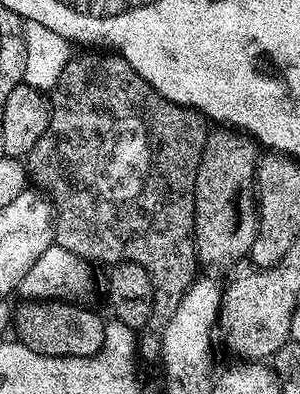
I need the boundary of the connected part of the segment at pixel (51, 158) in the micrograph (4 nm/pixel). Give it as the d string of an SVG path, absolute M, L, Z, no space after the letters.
M96 53L100 55L73 54L66 69L62 69L62 77L58 77L56 86L50 92L52 101L52 116L46 133L34 145L34 149L26 157L26 166L31 178L41 183L41 188L50 187L56 191L54 201L56 204L57 219L54 223L54 243L62 249L70 249L78 258L89 264L108 263L137 263L146 269L148 278L152 281L150 304L152 311L161 319L161 324L167 325L178 313L178 305L184 300L184 294L190 289L198 275L198 260L192 252L192 179L196 179L196 163L199 159L200 147L203 147L203 132L208 128L203 115L191 107L183 107L166 97L162 97L150 86L137 71L124 60L123 55L115 53Z

